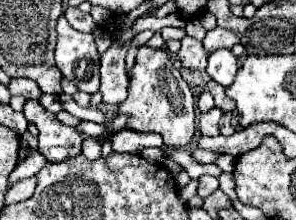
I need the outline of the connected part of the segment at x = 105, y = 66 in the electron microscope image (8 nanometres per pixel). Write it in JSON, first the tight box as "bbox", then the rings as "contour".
{"bbox":[101,30,154,105],"contour":[[[145,30],[133,37],[131,41],[117,45],[113,43],[103,55],[101,55],[101,93],[103,103],[119,105],[127,97],[127,71],[125,71],[125,55],[131,45],[143,45],[153,37],[154,31]]]}

